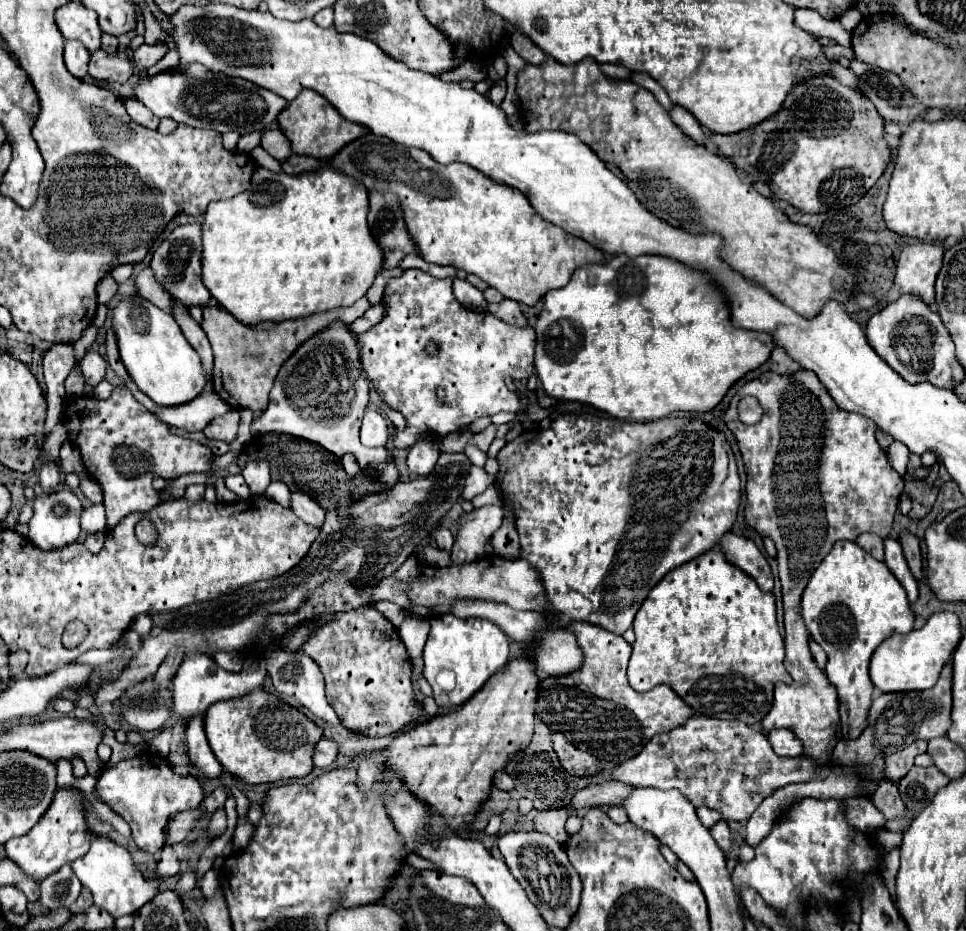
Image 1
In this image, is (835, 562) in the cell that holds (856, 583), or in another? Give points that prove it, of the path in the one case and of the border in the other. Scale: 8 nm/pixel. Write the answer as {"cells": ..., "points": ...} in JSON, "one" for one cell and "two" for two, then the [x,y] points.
{"cells":"one","points":[[848,568]]}

